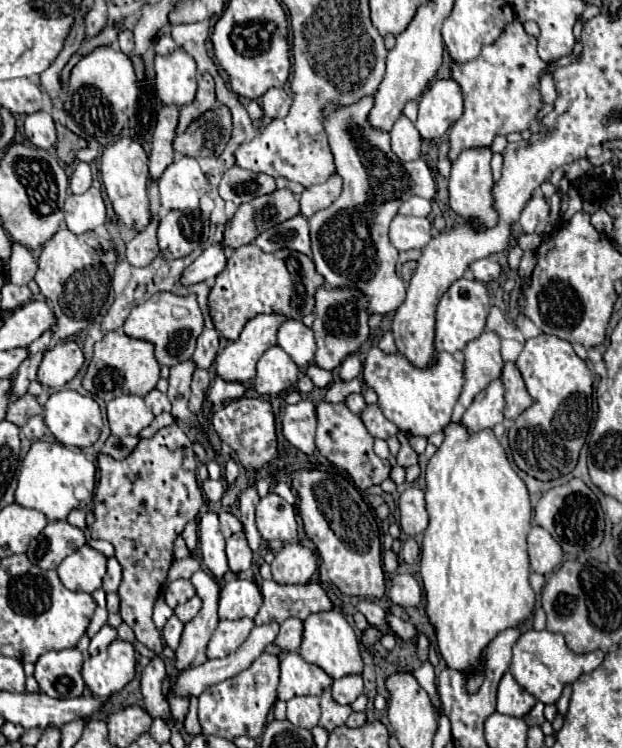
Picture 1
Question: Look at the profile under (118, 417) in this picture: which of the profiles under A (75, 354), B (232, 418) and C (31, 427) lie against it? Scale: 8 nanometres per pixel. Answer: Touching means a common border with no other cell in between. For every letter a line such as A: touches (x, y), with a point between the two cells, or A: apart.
A: apart
B: apart
C: apart

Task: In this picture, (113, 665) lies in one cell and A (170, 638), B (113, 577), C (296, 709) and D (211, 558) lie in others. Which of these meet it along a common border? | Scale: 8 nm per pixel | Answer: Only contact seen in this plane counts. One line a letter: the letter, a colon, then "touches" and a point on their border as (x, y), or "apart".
A: apart
B: apart
C: apart
D: apart

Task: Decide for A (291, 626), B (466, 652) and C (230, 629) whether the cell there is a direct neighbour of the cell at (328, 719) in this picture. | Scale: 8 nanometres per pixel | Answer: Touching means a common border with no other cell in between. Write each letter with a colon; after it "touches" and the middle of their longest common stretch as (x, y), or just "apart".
A: apart
B: apart
C: apart

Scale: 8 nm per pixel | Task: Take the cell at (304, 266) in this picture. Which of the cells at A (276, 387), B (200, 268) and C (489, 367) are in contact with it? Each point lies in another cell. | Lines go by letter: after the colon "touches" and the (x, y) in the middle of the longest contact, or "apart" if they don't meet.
A: apart
B: touches (224, 266)
C: apart

